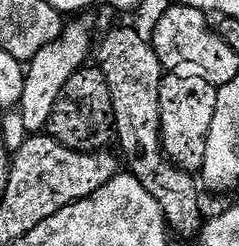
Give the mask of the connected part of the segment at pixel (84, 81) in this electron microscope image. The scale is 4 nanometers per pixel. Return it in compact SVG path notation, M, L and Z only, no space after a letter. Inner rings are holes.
M89 69L76 71L67 81L60 99L53 106L47 124L48 134L58 143L73 151L86 153L101 153L105 146L115 139L111 93L108 84L99 73L89 72Z

